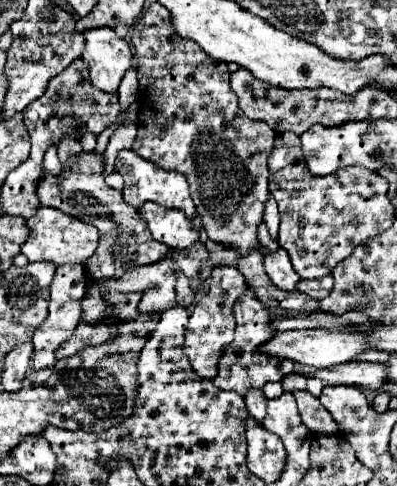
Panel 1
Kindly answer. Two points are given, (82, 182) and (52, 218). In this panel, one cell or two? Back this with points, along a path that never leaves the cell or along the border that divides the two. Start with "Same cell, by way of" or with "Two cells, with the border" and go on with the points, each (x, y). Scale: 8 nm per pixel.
Two cells, with the border (41, 206), (59, 209), (59, 211), (73, 217), (78, 217), (83, 223), (94, 225), (98, 229), (99, 242), (97, 250), (84, 264)

